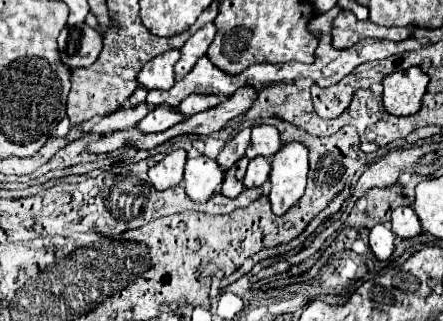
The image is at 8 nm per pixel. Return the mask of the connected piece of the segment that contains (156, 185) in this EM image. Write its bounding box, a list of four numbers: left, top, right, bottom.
[149,149,187,191]

